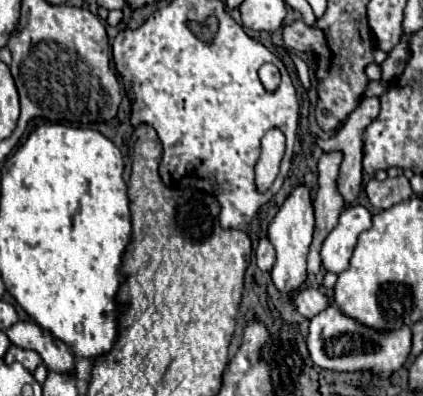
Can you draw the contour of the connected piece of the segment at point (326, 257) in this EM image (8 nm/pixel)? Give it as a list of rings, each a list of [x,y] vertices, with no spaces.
[[[363,205],[345,207],[339,215],[337,227],[323,241],[323,267],[333,273],[345,271],[349,267],[359,235],[367,229],[371,229],[371,213]]]

